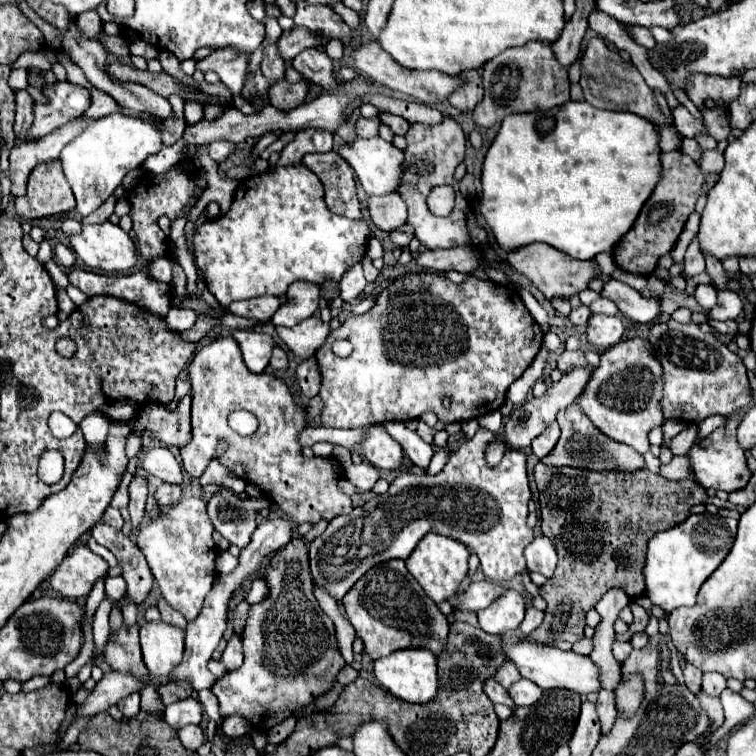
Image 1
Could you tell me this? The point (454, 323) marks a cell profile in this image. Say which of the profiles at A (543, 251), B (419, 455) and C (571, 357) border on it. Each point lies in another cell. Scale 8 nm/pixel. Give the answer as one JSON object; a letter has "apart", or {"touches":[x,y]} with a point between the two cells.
{"A":"apart","B":{"touches":[393,420]},"C":"apart"}

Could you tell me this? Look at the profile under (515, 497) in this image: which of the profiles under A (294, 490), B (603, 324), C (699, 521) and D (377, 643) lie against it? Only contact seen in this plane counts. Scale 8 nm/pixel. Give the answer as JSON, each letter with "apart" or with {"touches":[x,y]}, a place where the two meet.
{"A":{"touches":[342,514]},"B":"apart","C":"apart","D":{"touches":[368,570]}}

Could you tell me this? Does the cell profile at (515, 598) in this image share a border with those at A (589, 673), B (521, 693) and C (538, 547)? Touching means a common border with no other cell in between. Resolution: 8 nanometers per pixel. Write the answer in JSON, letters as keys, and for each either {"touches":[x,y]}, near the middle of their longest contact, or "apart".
{"A":{"touches":[509,630]},"B":"apart","C":"apart"}

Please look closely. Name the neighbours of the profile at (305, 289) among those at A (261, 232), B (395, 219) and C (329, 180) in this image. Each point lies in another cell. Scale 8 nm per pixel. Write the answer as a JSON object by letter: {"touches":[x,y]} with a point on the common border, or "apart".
{"A":{"touches":[299,280]},"B":"apart","C":"apart"}

